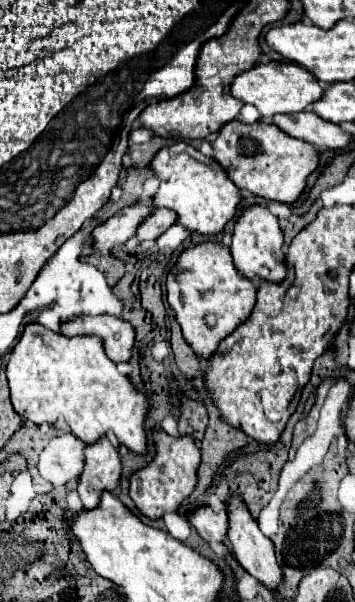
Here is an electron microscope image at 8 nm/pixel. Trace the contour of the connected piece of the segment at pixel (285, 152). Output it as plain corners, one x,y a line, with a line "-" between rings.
241,121
227,123
211,145
215,149
215,159
223,165
239,189
247,189
253,195
287,205
293,205
301,197
307,177
319,167
319,151
313,145
287,135
271,121
261,121
255,125

